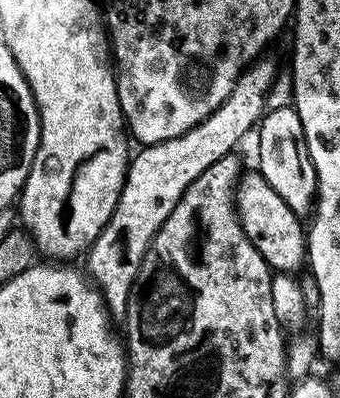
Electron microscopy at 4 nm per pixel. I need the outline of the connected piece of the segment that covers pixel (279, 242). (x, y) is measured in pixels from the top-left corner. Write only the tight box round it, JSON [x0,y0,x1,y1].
[237,169,307,273]

